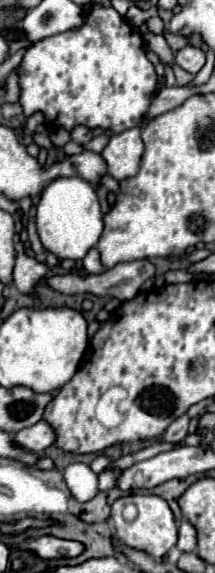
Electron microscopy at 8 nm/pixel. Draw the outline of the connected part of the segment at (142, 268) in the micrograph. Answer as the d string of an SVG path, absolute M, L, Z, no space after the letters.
M131 261L125 265L115 265L113 269L105 269L99 275L81 275L81 273L67 273L67 275L53 275L47 277L45 283L59 293L65 295L79 295L79 293L93 293L93 295L111 295L119 301L133 299L141 285L153 277L155 267L149 261Z

